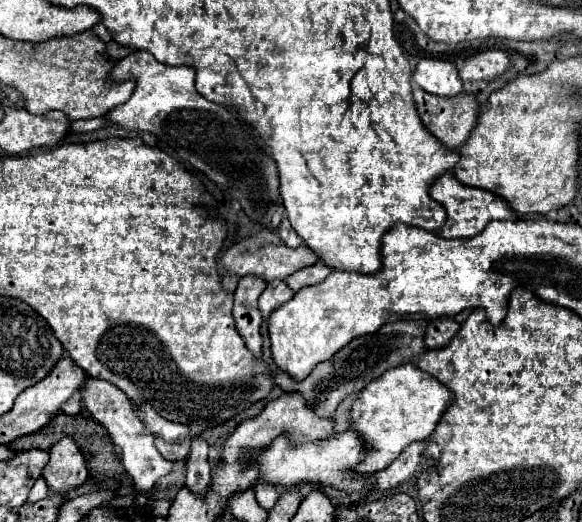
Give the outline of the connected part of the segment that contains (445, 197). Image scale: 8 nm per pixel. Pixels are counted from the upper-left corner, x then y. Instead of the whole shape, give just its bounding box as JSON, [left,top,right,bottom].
[430,172,520,238]

